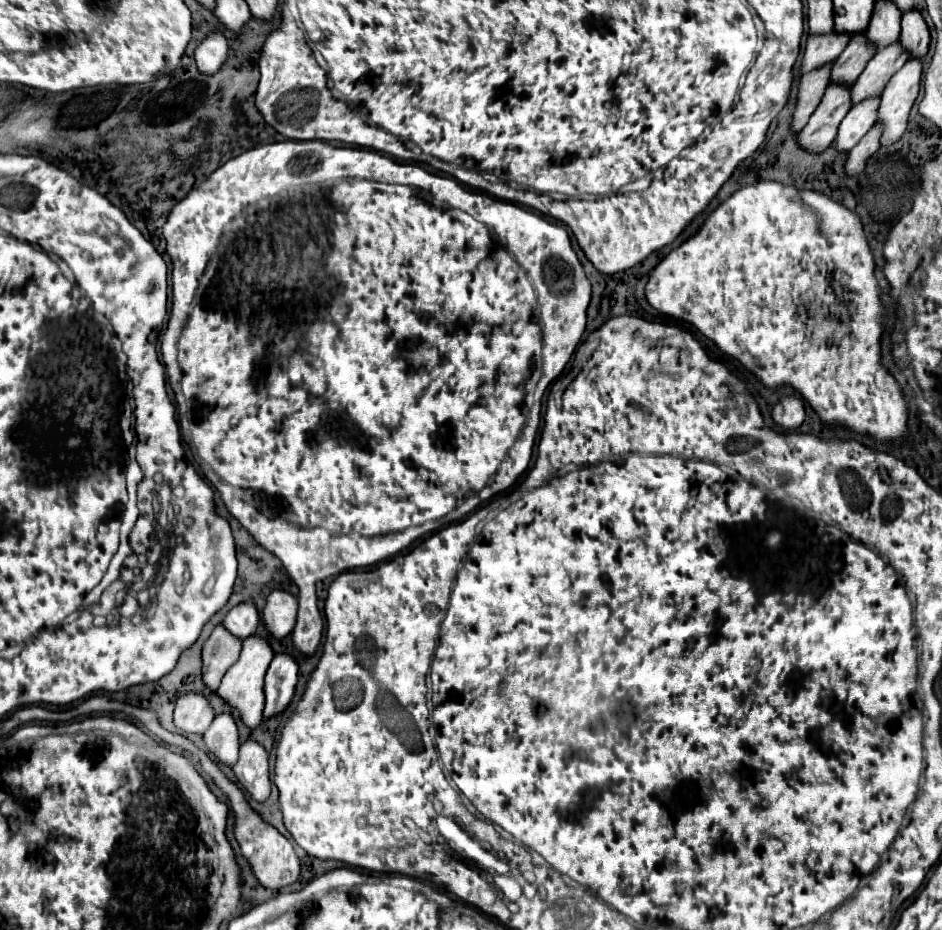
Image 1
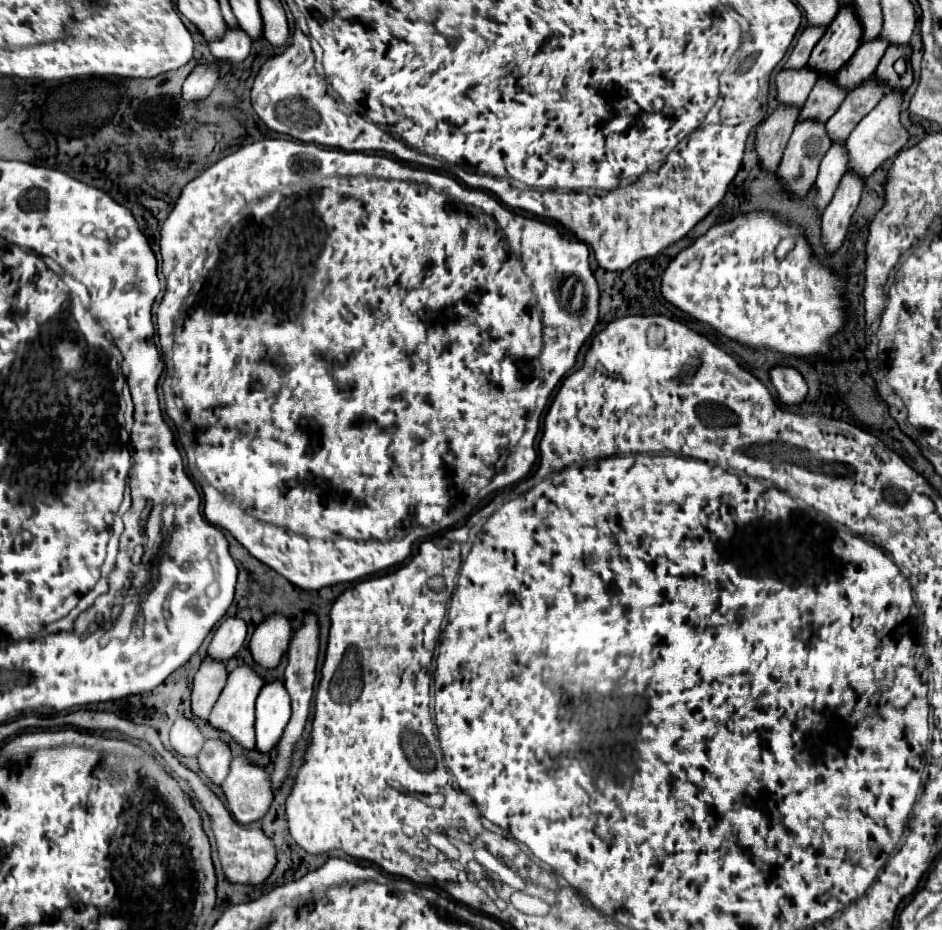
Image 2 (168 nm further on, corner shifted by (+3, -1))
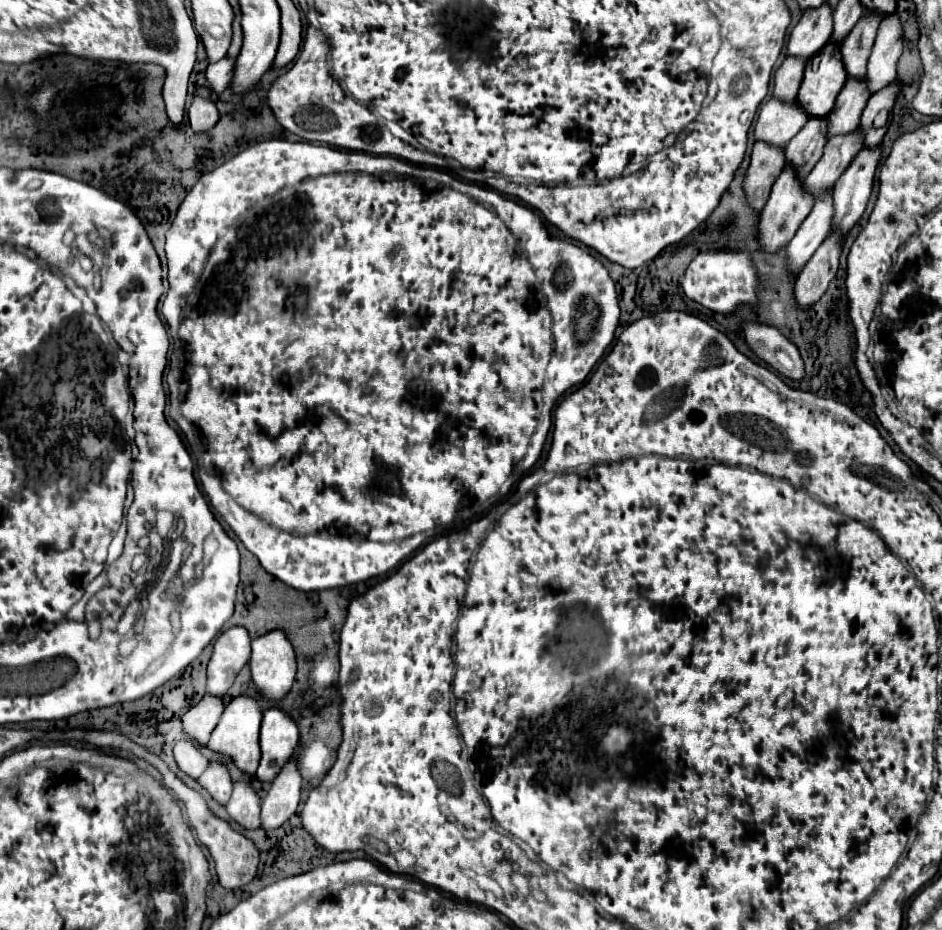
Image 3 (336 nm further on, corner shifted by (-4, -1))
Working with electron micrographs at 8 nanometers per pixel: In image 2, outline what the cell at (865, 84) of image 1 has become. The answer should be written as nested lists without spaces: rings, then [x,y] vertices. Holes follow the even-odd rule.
[[[875,75],[871,77],[871,81],[867,81],[867,85],[859,85],[859,89],[849,91],[839,111],[835,111],[831,121],[827,121],[829,137],[833,141],[845,141],[855,125],[881,101],[883,95],[883,89],[875,85]]]

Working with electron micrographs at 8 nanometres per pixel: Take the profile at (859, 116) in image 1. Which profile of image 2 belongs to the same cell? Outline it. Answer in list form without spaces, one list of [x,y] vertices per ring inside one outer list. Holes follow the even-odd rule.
[[[845,143],[843,145],[831,145],[831,149],[825,153],[821,167],[819,167],[819,175],[817,175],[817,205],[821,209],[825,209],[839,185],[839,179],[843,177],[843,173],[847,171],[847,149]]]

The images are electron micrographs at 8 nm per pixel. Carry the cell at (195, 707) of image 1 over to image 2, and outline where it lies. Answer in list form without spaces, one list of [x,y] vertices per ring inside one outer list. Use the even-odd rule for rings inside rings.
[[[181,717],[173,723],[173,727],[171,727],[171,745],[177,753],[187,755],[187,757],[197,755],[199,749],[203,747],[203,741],[205,739],[203,739],[195,721]]]

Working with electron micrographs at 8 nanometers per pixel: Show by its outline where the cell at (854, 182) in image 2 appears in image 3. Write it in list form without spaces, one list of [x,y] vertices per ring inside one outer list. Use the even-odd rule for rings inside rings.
[[[826,237],[826,241],[818,247],[814,257],[802,269],[794,283],[794,299],[800,309],[812,307],[828,289],[828,283],[834,279],[838,269],[838,257],[842,251],[842,243],[838,237]]]

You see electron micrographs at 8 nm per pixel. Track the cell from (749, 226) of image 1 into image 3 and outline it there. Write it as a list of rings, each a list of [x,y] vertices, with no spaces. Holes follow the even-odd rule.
[[[708,251],[700,253],[686,269],[682,279],[684,293],[696,303],[718,311],[734,313],[738,305],[756,303],[756,269],[752,267],[750,255],[744,251]]]

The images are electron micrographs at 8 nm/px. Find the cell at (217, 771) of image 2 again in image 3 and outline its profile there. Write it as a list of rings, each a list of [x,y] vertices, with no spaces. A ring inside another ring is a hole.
[[[214,761],[208,765],[208,769],[202,773],[202,777],[198,779],[198,783],[212,795],[212,799],[216,799],[220,805],[226,805],[232,793],[232,779],[228,769]]]

